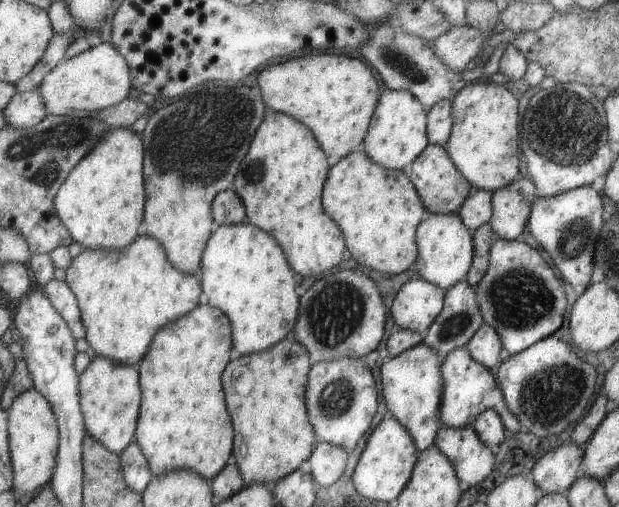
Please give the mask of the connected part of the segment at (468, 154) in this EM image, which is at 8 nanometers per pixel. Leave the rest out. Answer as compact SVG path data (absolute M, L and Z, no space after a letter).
M486 78L465 83L451 100L451 116L451 130L443 147L472 189L495 192L519 177L519 114L517 97L511 91Z

